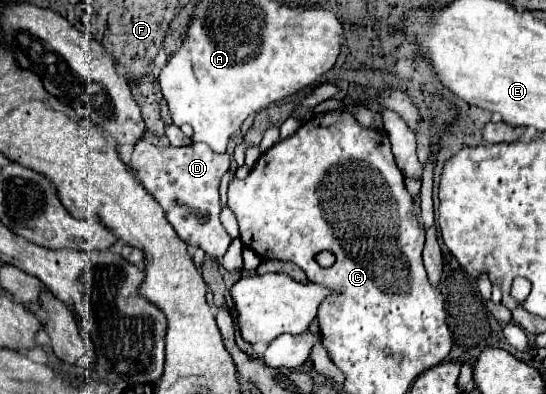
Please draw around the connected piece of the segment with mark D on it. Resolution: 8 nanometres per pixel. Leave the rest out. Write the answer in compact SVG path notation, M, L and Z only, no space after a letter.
M140 141L134 149L132 163L140 171L146 191L162 205L166 219L184 243L196 243L210 257L218 259L226 253L232 237L220 223L220 179L230 169L228 153L214 153L206 143L192 143L188 147L156 147Z

